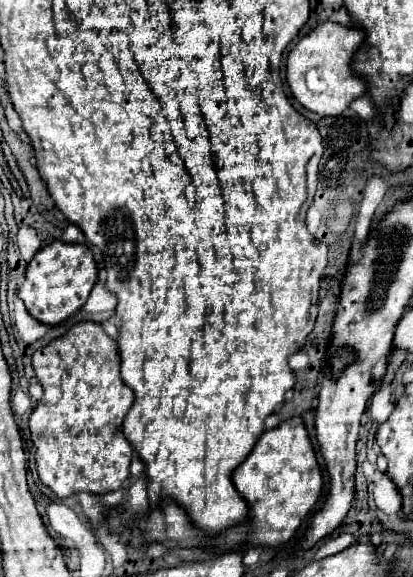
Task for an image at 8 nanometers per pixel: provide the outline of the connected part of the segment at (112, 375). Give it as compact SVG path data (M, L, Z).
M77 323L63 337L51 341L33 355L33 369L45 391L29 417L31 441L35 445L35 461L41 483L47 485L59 499L79 491L101 495L119 489L129 477L129 463L133 457L133 447L123 437L121 425L135 401L135 393L123 383L119 375L119 353L115 339L111 339L99 323Z

